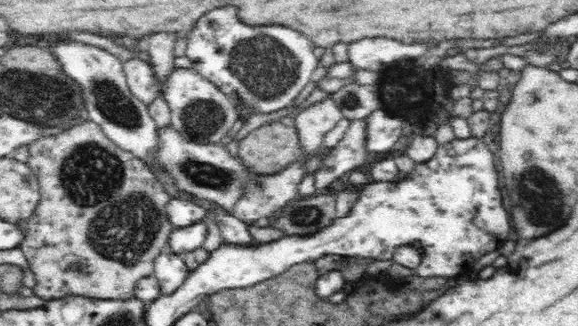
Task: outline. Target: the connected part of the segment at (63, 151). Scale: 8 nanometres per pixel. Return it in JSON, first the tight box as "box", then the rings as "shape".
{"box":[19,120,177,300],"shape":[[[83,120],[81,124],[74,124],[70,129],[62,132],[64,134],[52,134],[48,138],[38,140],[36,144],[28,146],[29,157],[27,165],[32,169],[34,176],[39,182],[39,191],[41,198],[35,208],[33,216],[27,219],[28,228],[25,230],[26,238],[19,248],[22,250],[25,259],[24,262],[29,266],[36,279],[36,285],[33,292],[40,298],[64,298],[64,297],[86,297],[96,300],[101,299],[132,299],[135,296],[135,288],[138,282],[154,274],[154,264],[156,256],[166,250],[170,234],[176,232],[177,227],[171,225],[166,213],[166,206],[172,195],[162,186],[162,183],[155,177],[155,173],[147,168],[144,161],[136,158],[131,152],[119,147],[112,142],[102,130],[102,127],[90,120]]]}

